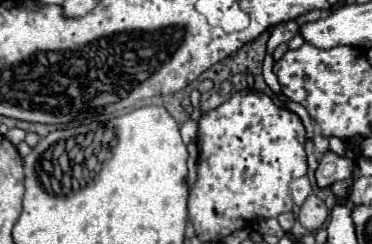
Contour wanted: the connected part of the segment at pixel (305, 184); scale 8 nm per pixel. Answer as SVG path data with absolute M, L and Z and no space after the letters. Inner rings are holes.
M307 176L293 180L293 182L291 182L291 186L289 186L289 190L291 190L293 202L295 202L297 206L301 206L301 204L303 204L303 200L307 200L307 196L313 192L313 190L311 190L311 184L309 184L309 178L307 178Z

